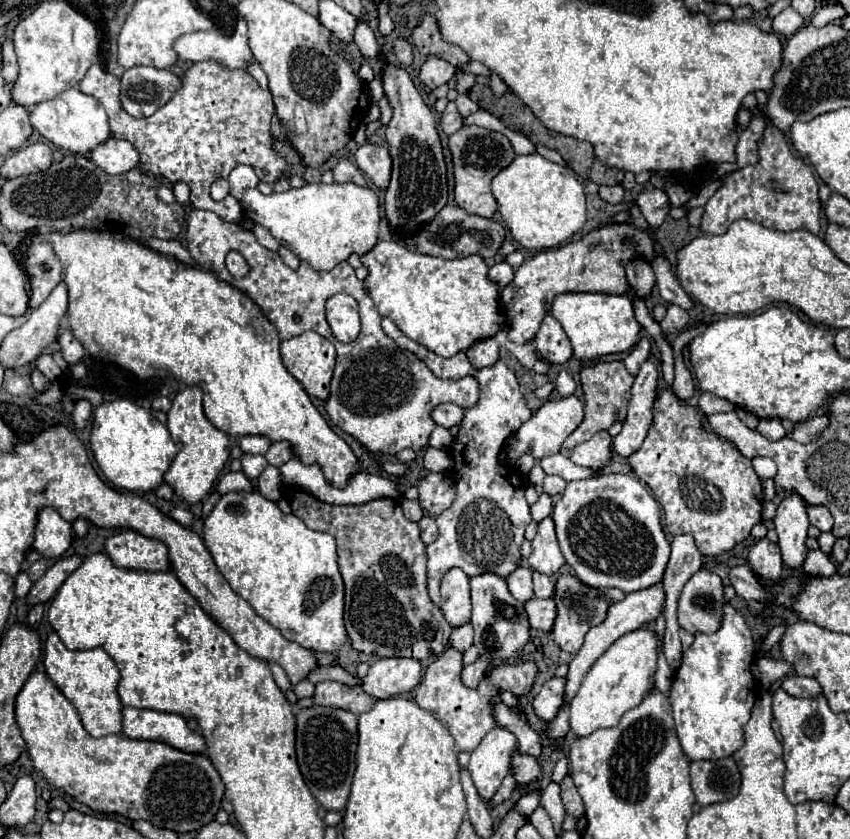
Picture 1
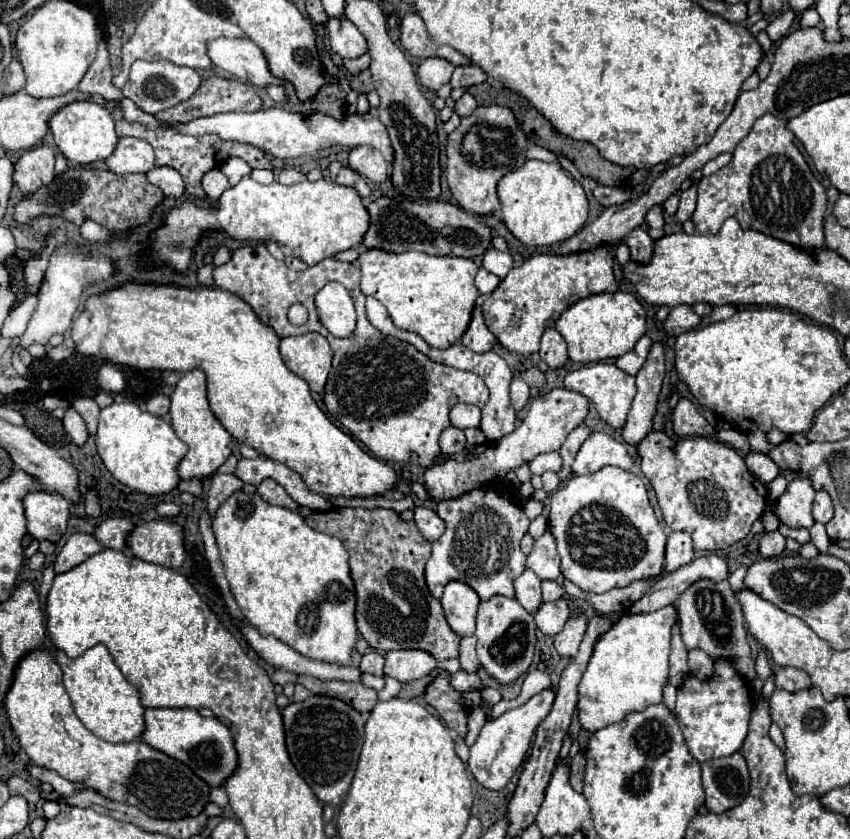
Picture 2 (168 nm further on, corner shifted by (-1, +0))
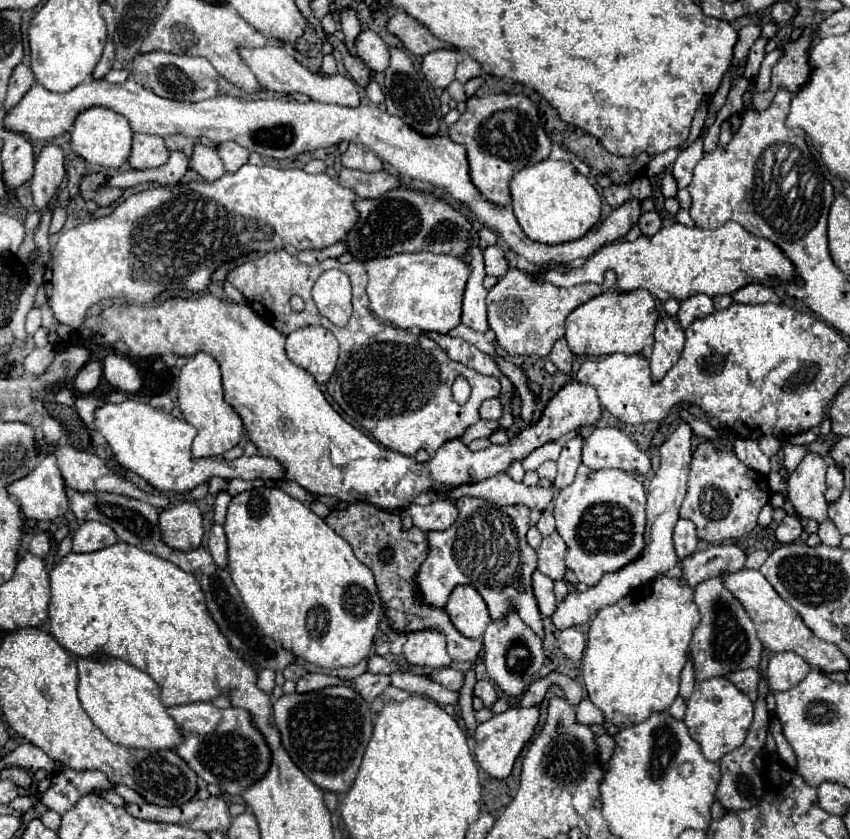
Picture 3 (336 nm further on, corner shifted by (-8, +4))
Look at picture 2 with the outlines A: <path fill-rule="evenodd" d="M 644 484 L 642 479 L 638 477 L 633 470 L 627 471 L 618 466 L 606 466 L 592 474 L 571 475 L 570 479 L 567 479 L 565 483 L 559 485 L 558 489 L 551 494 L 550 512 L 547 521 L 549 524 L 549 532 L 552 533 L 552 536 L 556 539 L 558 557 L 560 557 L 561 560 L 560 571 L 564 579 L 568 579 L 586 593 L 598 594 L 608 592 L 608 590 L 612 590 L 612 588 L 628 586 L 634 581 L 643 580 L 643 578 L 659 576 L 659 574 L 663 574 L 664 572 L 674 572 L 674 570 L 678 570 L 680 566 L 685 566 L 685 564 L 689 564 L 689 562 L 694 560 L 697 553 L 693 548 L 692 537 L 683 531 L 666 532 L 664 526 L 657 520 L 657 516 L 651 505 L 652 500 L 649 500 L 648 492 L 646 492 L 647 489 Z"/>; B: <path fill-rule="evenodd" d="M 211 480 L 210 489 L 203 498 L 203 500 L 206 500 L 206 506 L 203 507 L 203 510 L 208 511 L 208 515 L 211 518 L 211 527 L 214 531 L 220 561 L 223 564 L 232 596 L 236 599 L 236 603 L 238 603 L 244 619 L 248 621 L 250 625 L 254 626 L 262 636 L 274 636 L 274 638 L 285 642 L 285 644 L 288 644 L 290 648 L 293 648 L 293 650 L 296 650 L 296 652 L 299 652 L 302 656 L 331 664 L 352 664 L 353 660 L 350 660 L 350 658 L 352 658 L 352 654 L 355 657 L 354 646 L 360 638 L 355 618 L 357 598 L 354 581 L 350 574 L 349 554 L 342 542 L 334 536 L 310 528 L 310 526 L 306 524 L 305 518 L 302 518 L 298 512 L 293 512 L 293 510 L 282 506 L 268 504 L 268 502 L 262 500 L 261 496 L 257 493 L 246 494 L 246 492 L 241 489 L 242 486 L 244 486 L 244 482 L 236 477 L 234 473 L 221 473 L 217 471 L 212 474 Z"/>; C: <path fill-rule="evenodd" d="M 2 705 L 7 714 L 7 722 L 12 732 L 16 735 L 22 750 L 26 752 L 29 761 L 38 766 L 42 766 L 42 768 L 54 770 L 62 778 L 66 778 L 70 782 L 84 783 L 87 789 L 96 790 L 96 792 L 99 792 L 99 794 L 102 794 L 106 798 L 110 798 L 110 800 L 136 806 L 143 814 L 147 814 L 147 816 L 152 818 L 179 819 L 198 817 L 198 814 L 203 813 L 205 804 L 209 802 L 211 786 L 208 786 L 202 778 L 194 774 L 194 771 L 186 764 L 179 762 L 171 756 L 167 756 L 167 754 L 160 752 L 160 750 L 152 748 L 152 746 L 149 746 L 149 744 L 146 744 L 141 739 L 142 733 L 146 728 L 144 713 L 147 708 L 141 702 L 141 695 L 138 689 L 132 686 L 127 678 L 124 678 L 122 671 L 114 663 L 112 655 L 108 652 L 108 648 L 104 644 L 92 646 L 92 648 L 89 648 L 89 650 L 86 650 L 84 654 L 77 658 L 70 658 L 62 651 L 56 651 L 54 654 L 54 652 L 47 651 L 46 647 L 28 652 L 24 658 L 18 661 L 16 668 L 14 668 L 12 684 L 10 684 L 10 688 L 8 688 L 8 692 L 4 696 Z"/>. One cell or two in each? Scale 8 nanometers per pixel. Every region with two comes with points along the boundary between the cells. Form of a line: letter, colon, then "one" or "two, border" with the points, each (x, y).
A: two, border (668, 532), (663, 554), (664, 563), (662, 569), (664, 571)
B: two, border (240, 490), (234, 491), (217, 508), (214, 517), (211, 519)
C: two, border (54, 654), (73, 711), (93, 733), (114, 743), (140, 739)

